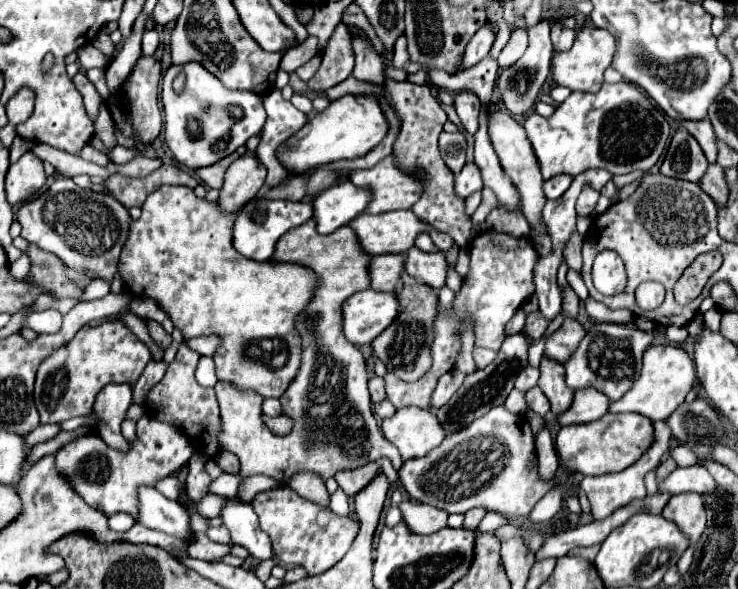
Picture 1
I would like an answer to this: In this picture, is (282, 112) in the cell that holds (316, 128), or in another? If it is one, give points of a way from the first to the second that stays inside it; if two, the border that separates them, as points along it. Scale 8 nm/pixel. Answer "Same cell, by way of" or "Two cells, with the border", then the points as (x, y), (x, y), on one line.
Two cells, with the border (289, 173), (286, 166), (280, 162), (278, 154), (280, 146), (283, 146), (286, 140), (289, 140), (296, 132), (299, 132), (309, 122), (310, 116)

